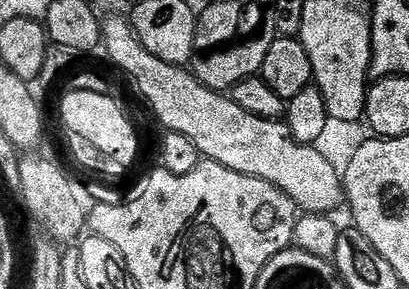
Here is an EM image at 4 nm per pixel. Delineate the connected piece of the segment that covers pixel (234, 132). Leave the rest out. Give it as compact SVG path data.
M112 17L102 25L102 49L108 52L108 57L136 84L136 89L148 100L152 113L165 126L169 133L186 135L194 147L198 147L201 158L222 163L222 167L230 167L230 171L238 171L242 175L250 175L258 179L266 179L274 187L278 187L295 203L297 210L304 213L331 214L345 200L344 183L342 173L326 161L325 156L320 155L314 145L300 145L292 137L287 124L283 120L271 121L262 119L258 115L250 115L250 111L242 111L238 103L234 103L231 96L223 92L207 89L202 82L187 68L162 63L136 37L132 29L131 20L120 17Z

